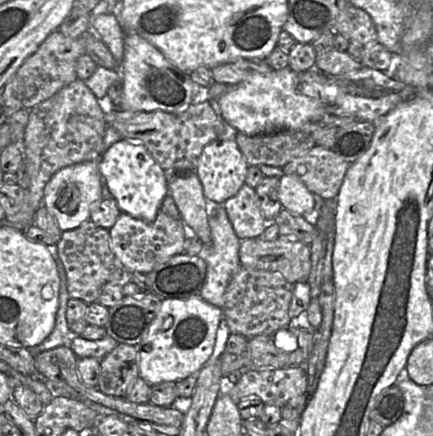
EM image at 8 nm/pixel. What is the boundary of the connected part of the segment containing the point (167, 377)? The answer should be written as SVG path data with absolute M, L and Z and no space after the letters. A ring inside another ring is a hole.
M199 295L163 299L147 333L135 345L139 376L150 386L177 382L199 372L214 350L216 332L223 310L207 303Z

